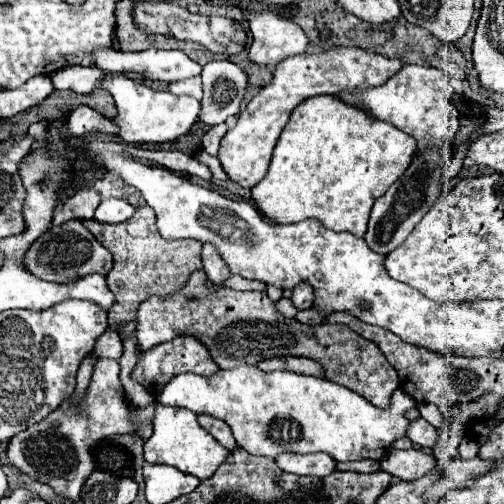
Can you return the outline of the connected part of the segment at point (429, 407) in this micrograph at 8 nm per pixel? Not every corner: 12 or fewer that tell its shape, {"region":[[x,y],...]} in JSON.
{"region":[[420,404],[420,416],[436,428],[444,426],[444,416],[434,404]]}

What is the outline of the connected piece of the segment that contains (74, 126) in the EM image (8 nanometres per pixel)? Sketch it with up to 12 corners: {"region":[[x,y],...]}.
{"region":[[86,106],[74,110],[68,128],[74,136],[100,132],[102,114]]}

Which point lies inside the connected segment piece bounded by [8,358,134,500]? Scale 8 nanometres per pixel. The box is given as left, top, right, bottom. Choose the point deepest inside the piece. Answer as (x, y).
(56, 451)

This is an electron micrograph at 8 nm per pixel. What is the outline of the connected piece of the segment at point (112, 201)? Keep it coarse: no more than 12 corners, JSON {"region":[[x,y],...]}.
{"region":[[118,198],[102,200],[94,220],[118,224],[134,214],[134,206]]}

